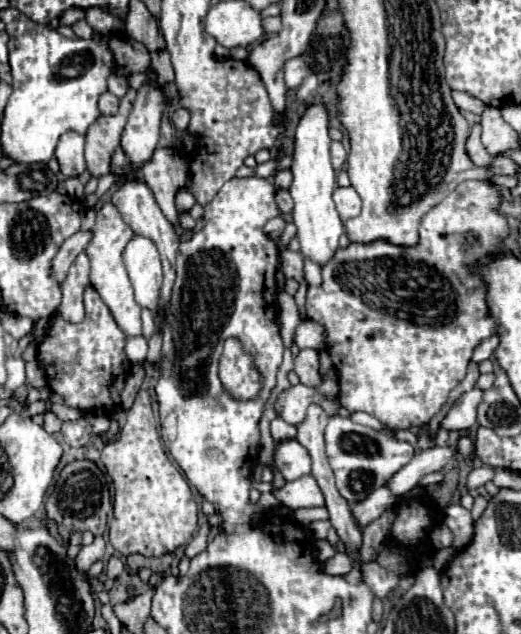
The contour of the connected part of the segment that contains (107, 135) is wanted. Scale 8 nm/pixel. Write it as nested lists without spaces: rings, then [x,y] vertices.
[[[128,89],[126,95],[120,99],[120,111],[114,117],[100,115],[98,121],[94,121],[94,125],[90,125],[90,129],[86,131],[84,157],[86,157],[88,171],[94,177],[102,177],[110,173],[112,153],[120,145],[120,133],[130,115],[134,97],[136,97],[136,91]]]

